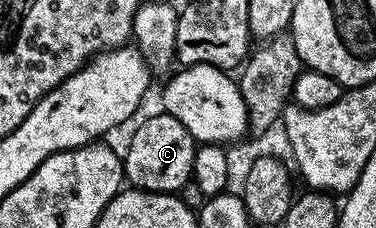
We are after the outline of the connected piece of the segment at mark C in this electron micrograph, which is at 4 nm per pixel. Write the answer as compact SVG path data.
M166 112L159 113L150 115L133 132L128 151L122 154L124 176L127 185L137 190L148 190L151 194L176 194L192 181L198 143L177 118Z

